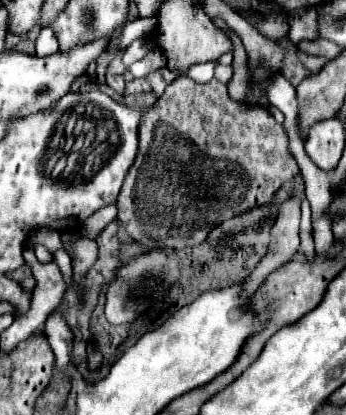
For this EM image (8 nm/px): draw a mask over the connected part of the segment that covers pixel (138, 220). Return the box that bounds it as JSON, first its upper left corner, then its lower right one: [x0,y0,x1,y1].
[118,78,298,250]

